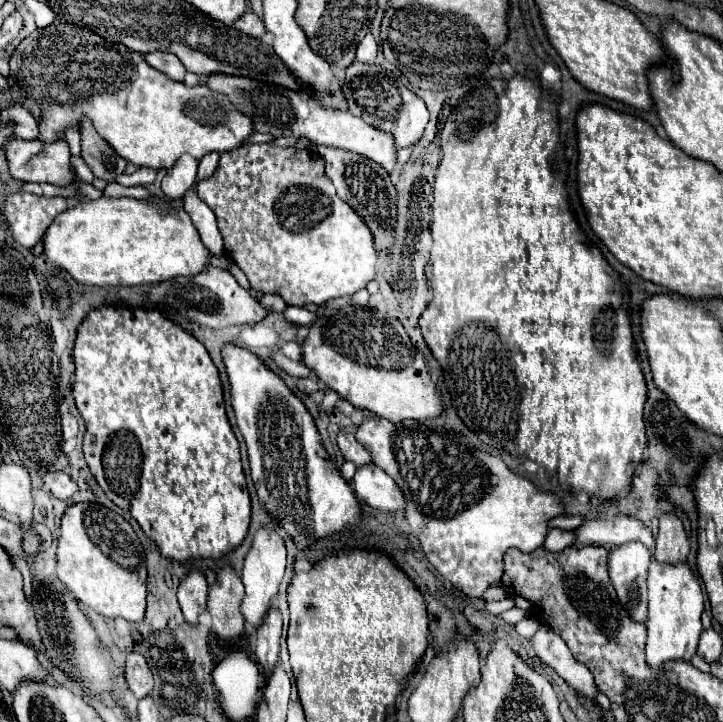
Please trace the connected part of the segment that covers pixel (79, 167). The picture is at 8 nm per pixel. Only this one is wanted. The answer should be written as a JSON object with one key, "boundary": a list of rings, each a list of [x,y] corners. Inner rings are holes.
{"boundary":[[[72,155],[70,161],[76,171],[76,174],[78,174],[78,177],[92,184],[94,175],[92,174],[91,170],[88,168],[84,160],[81,157]]]}

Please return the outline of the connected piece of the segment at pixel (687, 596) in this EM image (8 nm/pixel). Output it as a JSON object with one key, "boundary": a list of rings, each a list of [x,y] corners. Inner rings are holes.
{"boundary":[[[652,560],[650,572],[648,572],[648,620],[646,620],[646,628],[648,628],[646,664],[648,664],[648,668],[664,670],[664,666],[672,660],[684,660],[684,662],[692,660],[692,656],[696,654],[696,648],[698,648],[698,638],[702,634],[702,622],[700,622],[702,610],[704,610],[704,596],[702,596],[698,580],[694,578],[694,574],[686,566],[686,562],[682,562],[678,566],[660,566]]]}

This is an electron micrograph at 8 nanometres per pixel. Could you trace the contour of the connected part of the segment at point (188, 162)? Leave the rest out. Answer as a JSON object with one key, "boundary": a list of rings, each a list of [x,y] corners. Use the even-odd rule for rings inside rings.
{"boundary":[[[184,156],[168,170],[168,174],[162,180],[162,192],[168,200],[178,200],[196,184],[196,172],[198,172],[198,160],[192,156]]]}

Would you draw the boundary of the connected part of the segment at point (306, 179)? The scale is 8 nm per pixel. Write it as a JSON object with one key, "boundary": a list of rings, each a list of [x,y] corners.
{"boundary":[[[246,144],[246,146],[240,146],[240,148],[234,148],[230,152],[224,152],[220,156],[220,166],[216,170],[216,174],[204,182],[198,182],[196,184],[196,190],[198,190],[198,198],[202,202],[206,202],[210,206],[210,210],[216,214],[216,220],[218,220],[218,228],[220,228],[220,234],[224,238],[224,252],[226,256],[240,268],[244,270],[244,274],[248,276],[250,284],[252,284],[252,290],[256,294],[278,294],[284,298],[284,302],[288,306],[306,306],[306,304],[324,304],[326,300],[332,300],[332,298],[340,298],[340,296],[350,296],[358,290],[362,290],[372,278],[374,278],[374,272],[376,272],[376,248],[372,244],[372,236],[368,232],[368,226],[360,220],[360,216],[356,216],[356,212],[352,212],[352,208],[348,208],[348,204],[344,204],[338,196],[336,196],[336,190],[332,188],[332,182],[324,176],[324,160],[320,160],[320,154],[318,152],[312,152],[312,150],[302,150],[302,152],[296,152],[294,148],[278,148],[274,144]]]}

